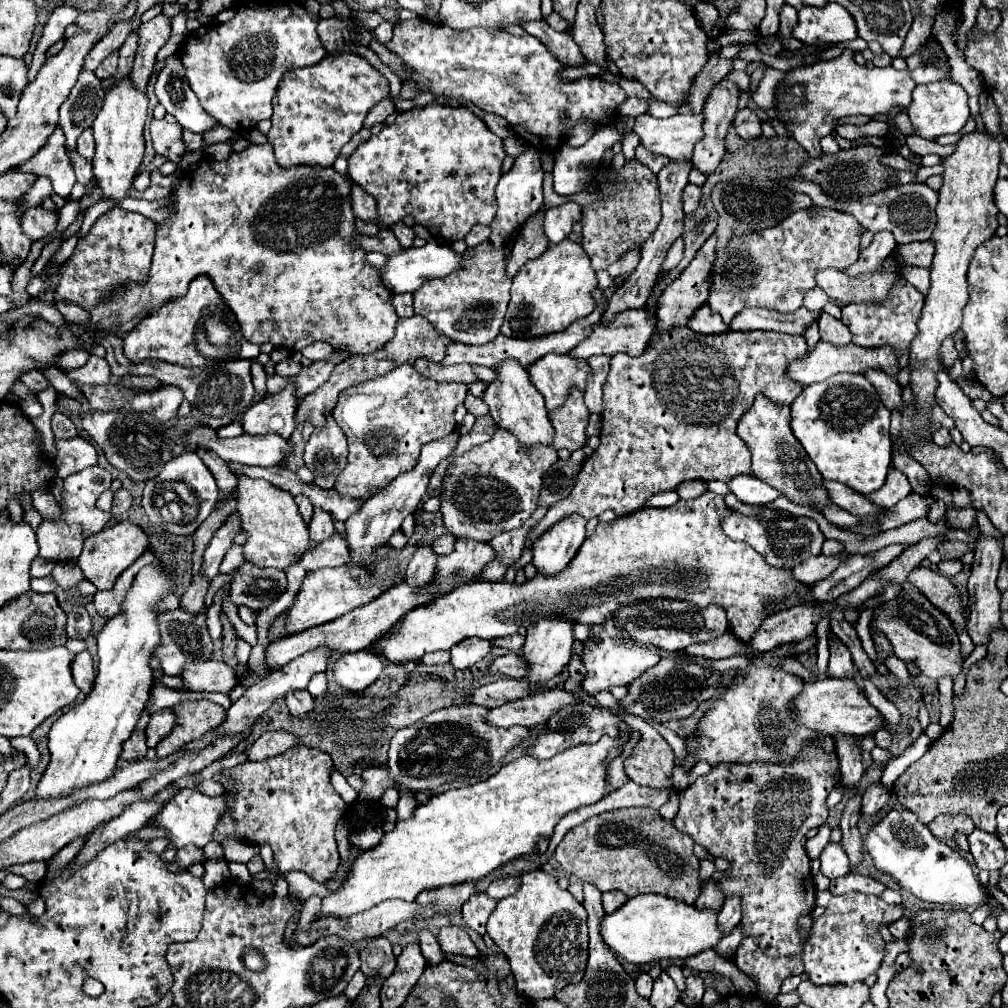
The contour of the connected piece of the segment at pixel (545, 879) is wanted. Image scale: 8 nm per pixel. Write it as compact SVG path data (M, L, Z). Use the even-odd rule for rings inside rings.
M543 870L523 874L521 888L513 896L499 900L495 912L489 916L487 934L511 962L517 992L531 1000L551 998L567 984L577 984L585 976L589 956L587 912L569 890L563 890Z

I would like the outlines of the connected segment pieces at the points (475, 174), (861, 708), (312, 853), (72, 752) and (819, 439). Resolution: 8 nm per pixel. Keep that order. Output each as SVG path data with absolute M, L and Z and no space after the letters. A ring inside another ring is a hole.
M433 102L433 104L427 104L427 106L415 106L413 110L407 110L407 112L401 112L397 116L397 120L389 126L385 126L377 136L371 136L369 142L361 144L351 156L349 156L349 178L357 184L361 184L361 188L365 188L365 192L369 192L375 200L377 200L377 210L379 210L379 222L383 226L391 226L399 220L403 220L405 216L413 216L421 226L425 226L433 236L437 234L439 240L445 240L445 242L455 242L459 238L465 238L467 232L475 226L475 224L491 224L493 218L495 218L495 212L497 212L497 202L495 202L495 186L501 178L501 162L505 158L505 150L503 150L503 140L493 134L485 122L473 114L471 110L459 106L459 108L453 108L449 104L441 104L441 102Z
M825 678L817 680L813 684L805 684L803 692L795 698L793 704L795 710L795 720L797 724L805 724L807 728L813 728L823 734L853 734L853 736L865 736L877 732L883 724L885 718L883 714L869 704L867 696L863 690L857 686L855 680L843 680L843 678Z
M295 746L293 750L265 758L259 762L245 762L241 766L235 766L223 774L229 774L235 778L235 790L237 800L235 808L227 808L227 814L221 818L215 840L221 842L225 836L235 836L237 840L249 842L249 844L269 844L273 848L273 860L279 868L279 872L291 872L299 870L311 876L313 880L325 884L327 880L335 878L337 866L339 866L339 854L335 844L335 826L345 816L347 804L341 800L341 796L335 796L335 790L329 782L333 760L329 754L309 748L309 746Z
M169 554L169 560L157 558L157 562L141 568L125 596L121 612L107 620L97 636L99 644L99 668L91 694L69 712L65 712L49 732L51 762L43 772L35 798L61 798L69 796L73 790L103 782L113 776L115 762L121 752L121 744L131 736L153 686L153 670L149 660L155 648L161 644L159 634L159 602L165 594L175 592L177 582L171 576L171 566L177 560Z
M835 374L821 384L809 384L791 404L791 430L825 480L841 482L861 494L871 494L885 484L891 466L891 412L883 406L873 384L859 374Z

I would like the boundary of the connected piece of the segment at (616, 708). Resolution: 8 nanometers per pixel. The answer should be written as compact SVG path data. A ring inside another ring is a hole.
M600 692L595 695L594 698L602 707L611 709L615 716L621 716L623 722L627 722L631 728L635 728L635 730L641 734L641 740L637 742L633 754L625 760L625 774L627 774L633 782L637 782L637 784L641 784L641 786L651 786L651 788L665 788L665 790L669 790L669 800L659 808L659 812L661 812L661 816L663 816L665 820L673 820L675 814L677 814L677 808L679 808L679 798L677 798L677 790L673 788L673 782L671 782L671 772L673 772L673 766L675 766L675 762L673 762L675 756L673 756L671 746L661 738L661 734L659 734L651 724L647 724L647 722L641 720L639 716L629 716L625 710L621 710L618 700L613 697L610 692Z

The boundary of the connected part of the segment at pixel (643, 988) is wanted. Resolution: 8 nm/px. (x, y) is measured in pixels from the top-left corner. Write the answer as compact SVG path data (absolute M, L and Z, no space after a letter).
M639 974L639 978L635 980L635 990L639 996L643 998L649 998L651 996L651 988L653 988L653 978L649 974Z

